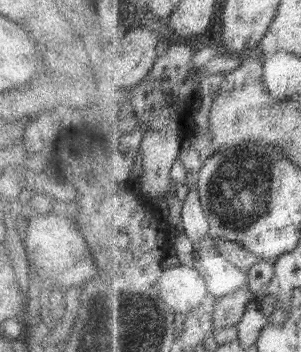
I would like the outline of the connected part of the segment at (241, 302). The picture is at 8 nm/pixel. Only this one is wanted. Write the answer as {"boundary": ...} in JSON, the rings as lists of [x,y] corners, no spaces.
{"boundary":[[[240,289],[234,294],[218,298],[213,313],[213,330],[237,326],[246,314],[247,305],[254,299],[254,293]]]}

